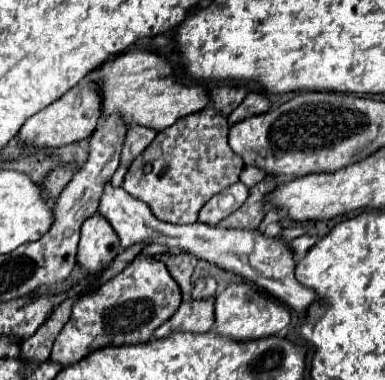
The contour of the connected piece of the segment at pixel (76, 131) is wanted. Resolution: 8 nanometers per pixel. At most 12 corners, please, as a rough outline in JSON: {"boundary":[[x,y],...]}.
{"boundary":[[82,80],[24,122],[22,146],[72,144],[100,118],[98,88]]}

